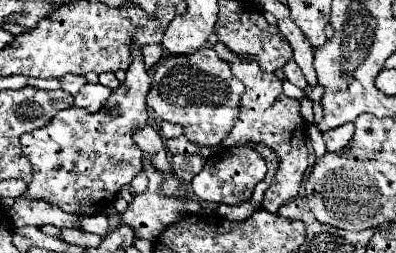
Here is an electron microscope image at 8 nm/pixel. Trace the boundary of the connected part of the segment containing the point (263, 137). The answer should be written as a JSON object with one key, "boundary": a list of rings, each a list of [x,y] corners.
{"boundary":[[[216,43],[214,45],[216,53],[220,53],[220,57],[224,57],[224,61],[228,61],[232,65],[232,73],[236,73],[236,77],[240,77],[240,81],[246,87],[246,93],[242,97],[242,107],[240,107],[240,119],[234,125],[232,133],[222,141],[222,145],[242,145],[246,141],[260,141],[266,143],[278,157],[278,171],[274,175],[274,181],[270,183],[268,191],[264,193],[262,199],[262,209],[268,213],[276,213],[280,205],[284,205],[286,201],[290,201],[292,197],[296,197],[300,193],[300,185],[302,185],[302,177],[308,169],[308,135],[306,135],[306,121],[300,115],[300,103],[292,97],[286,97],[282,91],[282,79],[276,73],[268,73],[264,71],[256,57],[236,57],[236,53],[232,53],[224,43]]]}

